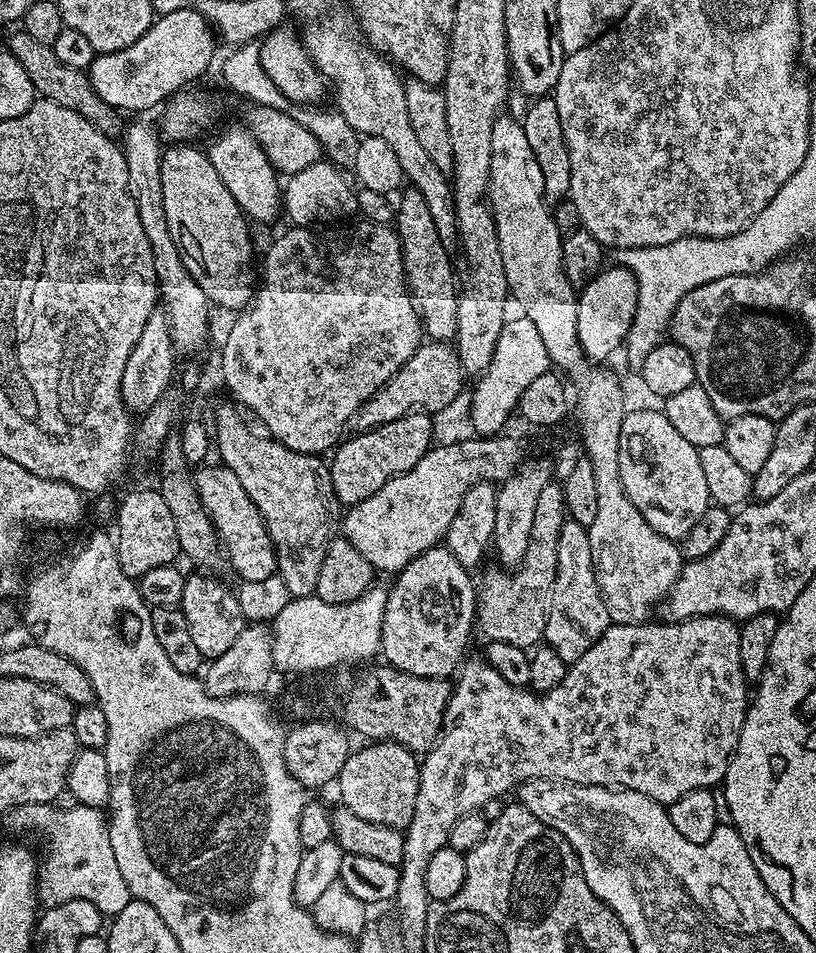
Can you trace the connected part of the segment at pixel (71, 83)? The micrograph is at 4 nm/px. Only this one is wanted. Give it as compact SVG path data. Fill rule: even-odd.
M17 30L9 38L6 48L14 58L18 58L18 62L22 62L26 74L30 74L30 82L34 82L37 97L53 100L58 102L58 106L66 106L66 110L82 114L82 118L86 118L95 128L110 137L116 138L123 133L126 120L120 109L110 107L98 96L98 90L94 90L92 85L92 77L85 69L66 66L66 62L61 62L58 54L54 54L51 44L38 42L38 38L34 38L29 32Z

